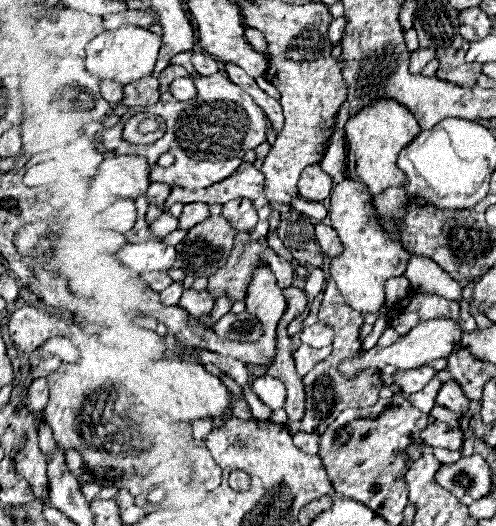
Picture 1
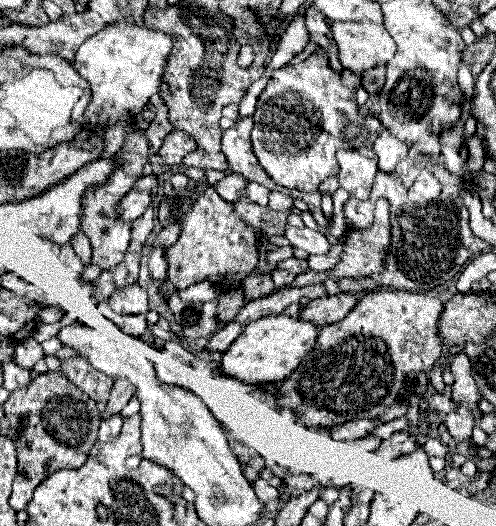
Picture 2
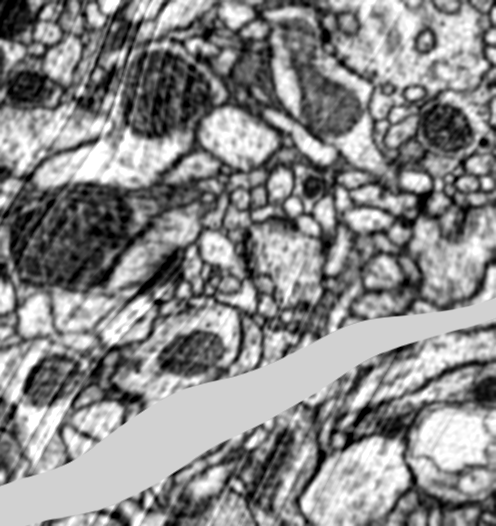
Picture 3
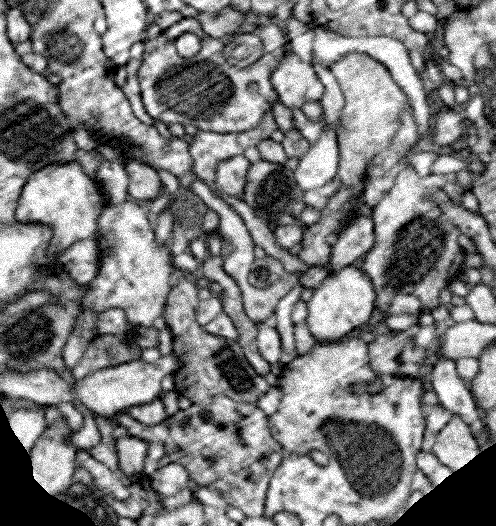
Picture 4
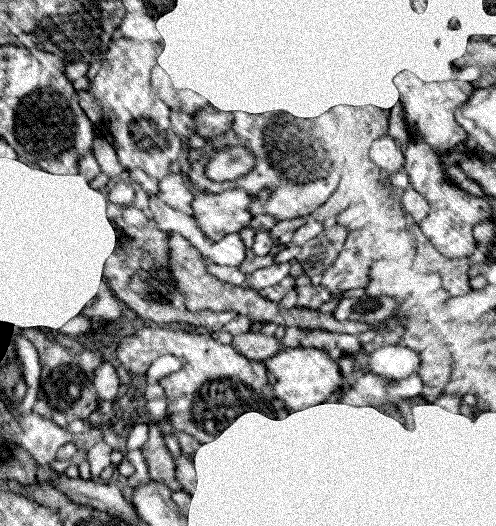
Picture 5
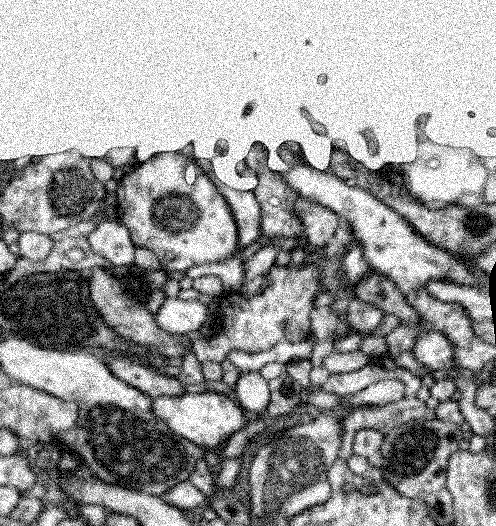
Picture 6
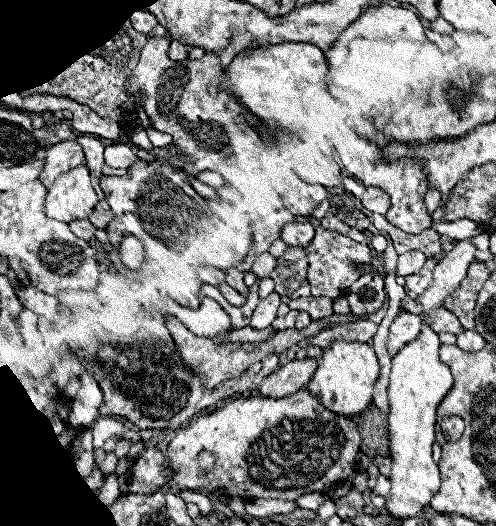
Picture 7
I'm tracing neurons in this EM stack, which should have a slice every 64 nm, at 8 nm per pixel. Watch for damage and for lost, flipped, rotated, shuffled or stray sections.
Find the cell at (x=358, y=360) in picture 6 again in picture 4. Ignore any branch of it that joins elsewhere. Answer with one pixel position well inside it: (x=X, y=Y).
(x=206, y=311)

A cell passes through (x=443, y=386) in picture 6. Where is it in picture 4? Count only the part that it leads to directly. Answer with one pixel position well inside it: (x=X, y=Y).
(x=152, y=413)

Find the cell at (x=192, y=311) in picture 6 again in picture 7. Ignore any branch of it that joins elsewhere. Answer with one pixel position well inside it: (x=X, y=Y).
(x=266, y=312)

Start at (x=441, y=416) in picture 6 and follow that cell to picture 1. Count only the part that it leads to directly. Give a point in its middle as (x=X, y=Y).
(x=425, y=401)

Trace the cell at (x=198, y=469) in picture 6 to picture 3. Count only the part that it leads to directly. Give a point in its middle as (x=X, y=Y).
(x=221, y=66)

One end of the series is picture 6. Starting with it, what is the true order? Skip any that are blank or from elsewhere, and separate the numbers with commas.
6, 3, 2, 7, 5, 1, 4

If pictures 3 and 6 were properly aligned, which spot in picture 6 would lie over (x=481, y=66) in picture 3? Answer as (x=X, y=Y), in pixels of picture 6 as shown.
(x=434, y=524)

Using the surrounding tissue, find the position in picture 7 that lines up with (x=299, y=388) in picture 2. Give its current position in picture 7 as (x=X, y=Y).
(x=337, y=435)

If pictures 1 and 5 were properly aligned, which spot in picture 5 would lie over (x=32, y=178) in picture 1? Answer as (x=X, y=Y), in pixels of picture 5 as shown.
(x=117, y=198)

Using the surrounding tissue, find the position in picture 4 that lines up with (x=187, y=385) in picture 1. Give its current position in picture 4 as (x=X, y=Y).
(x=338, y=295)

